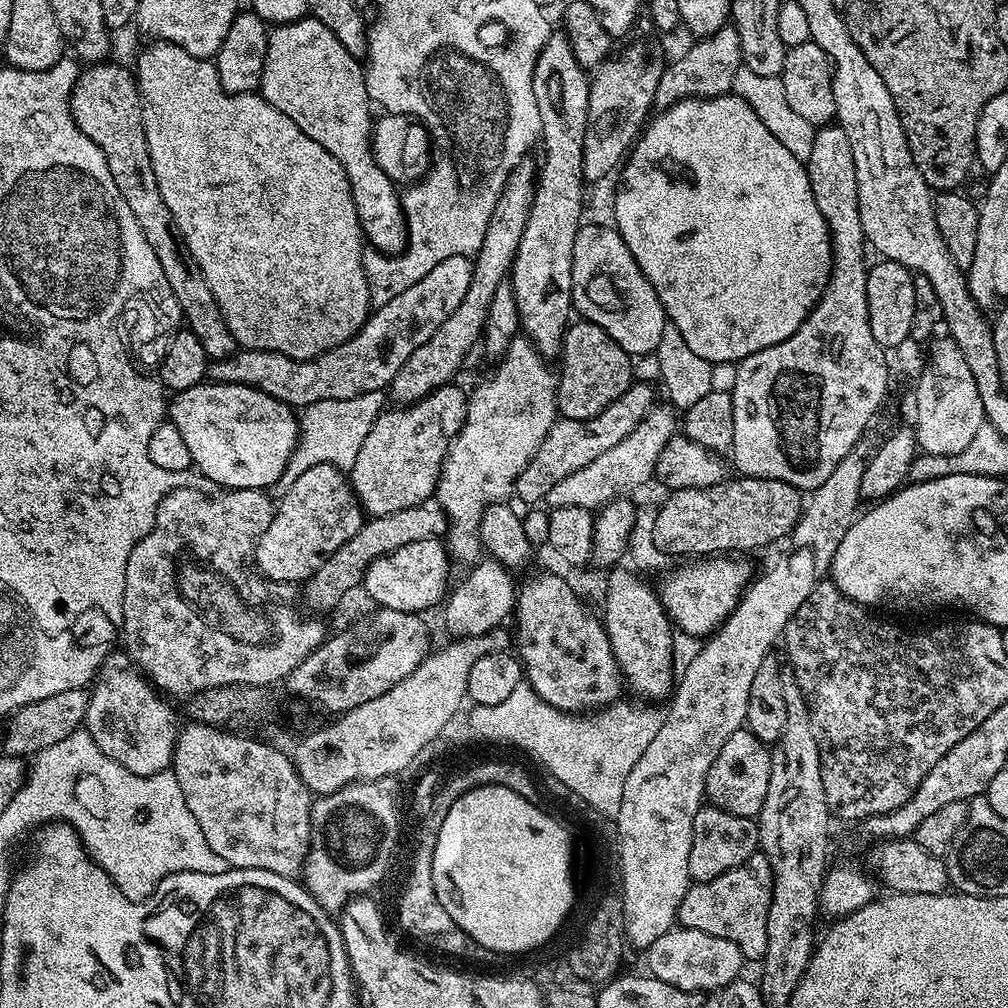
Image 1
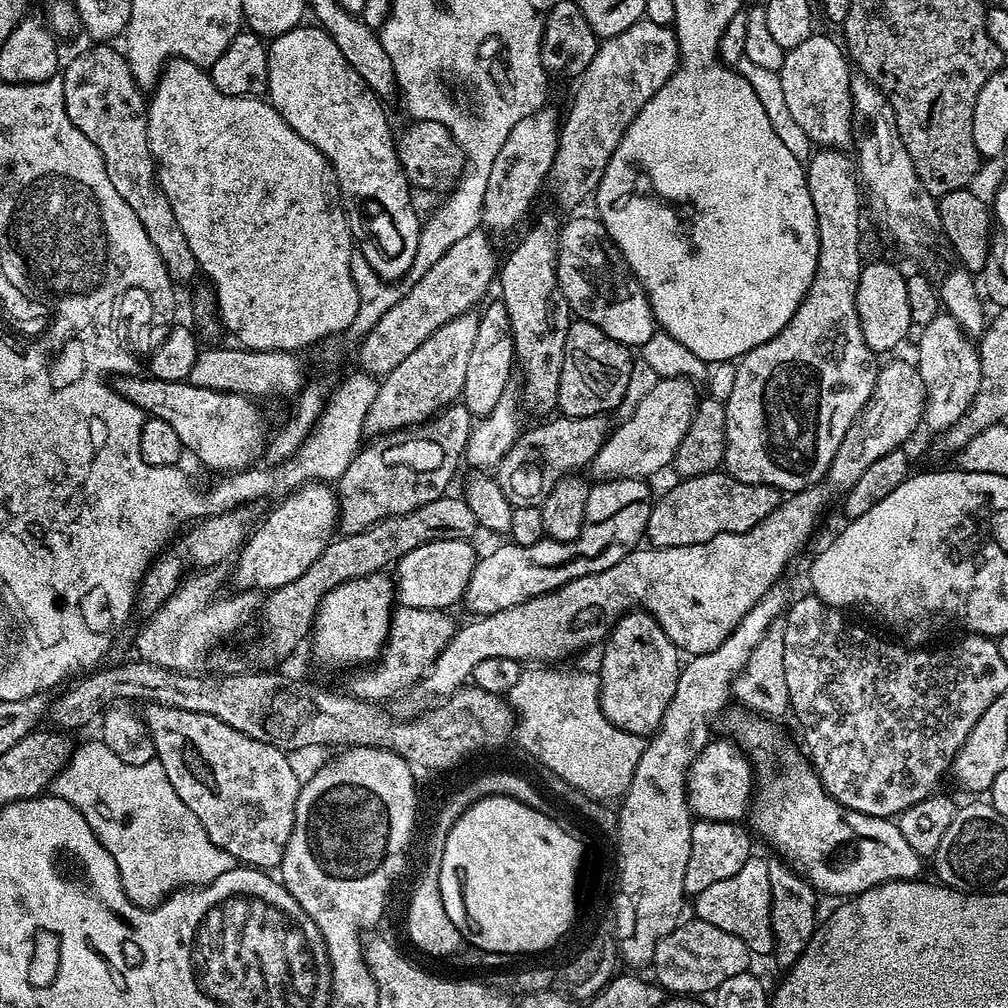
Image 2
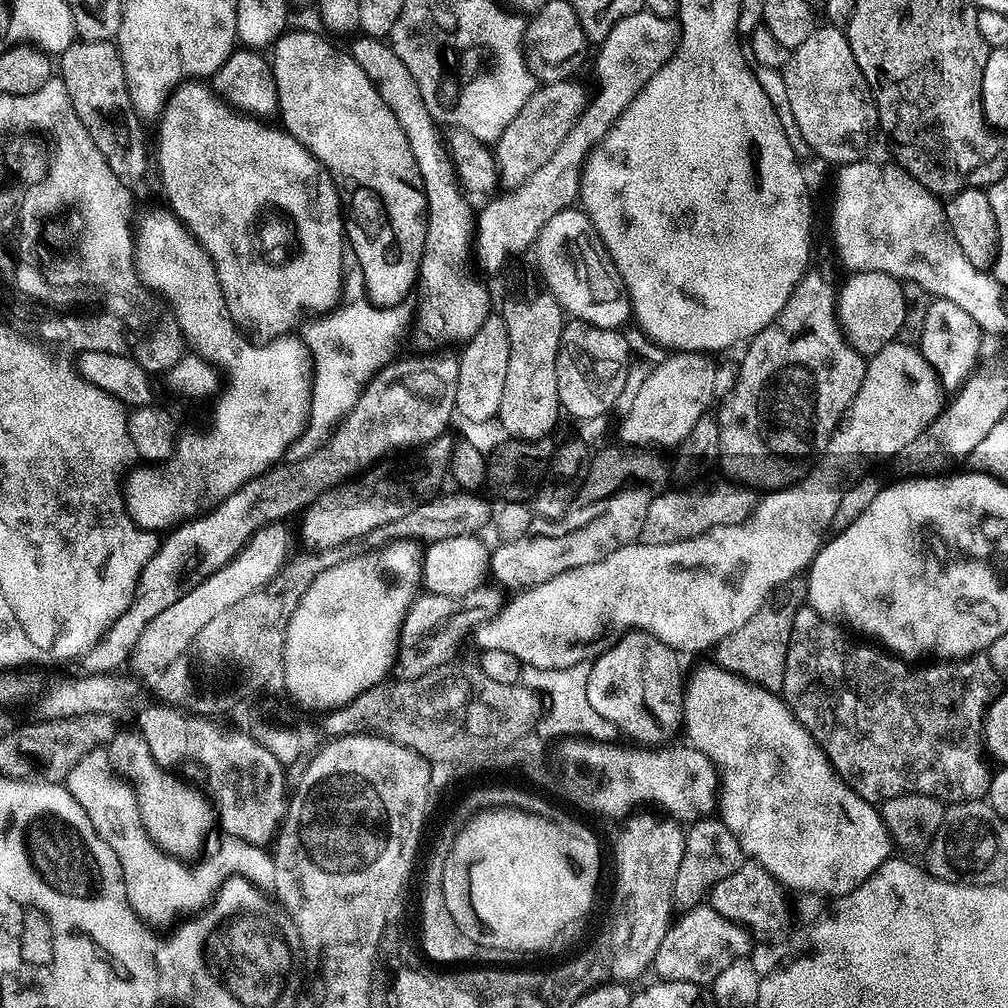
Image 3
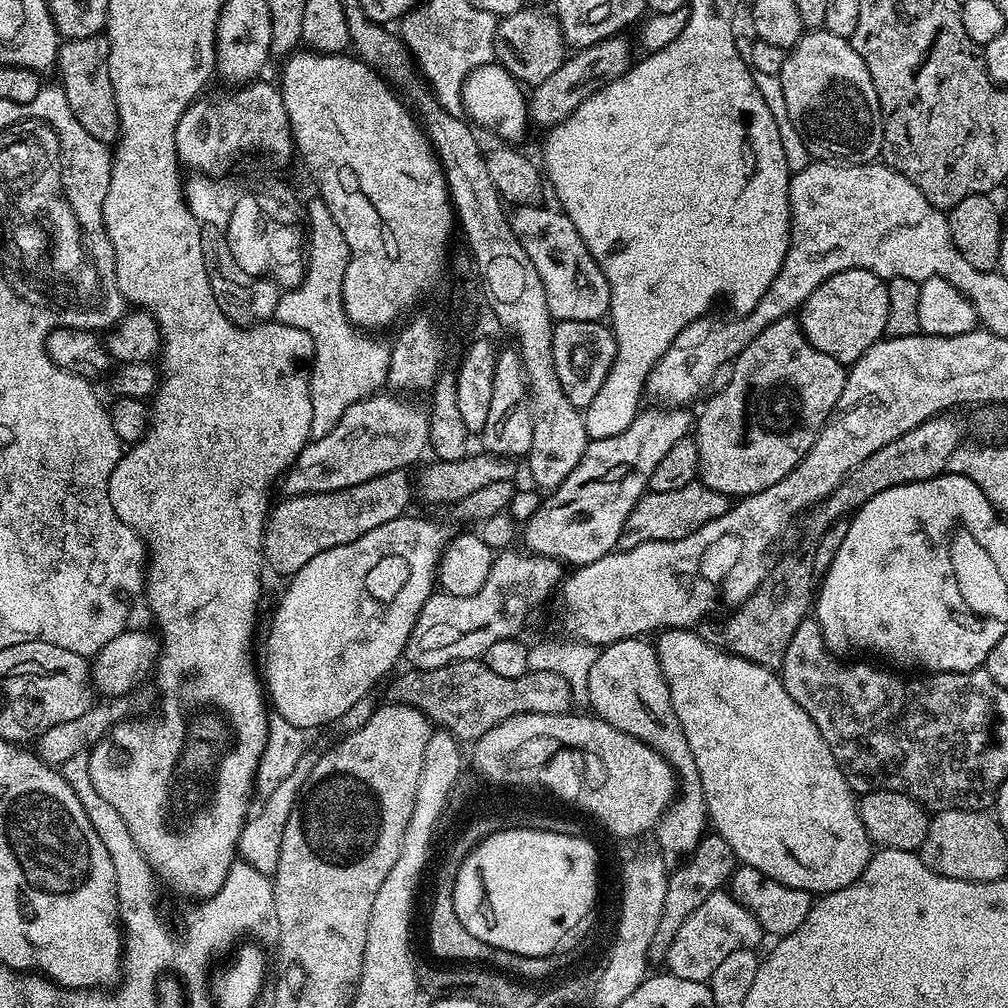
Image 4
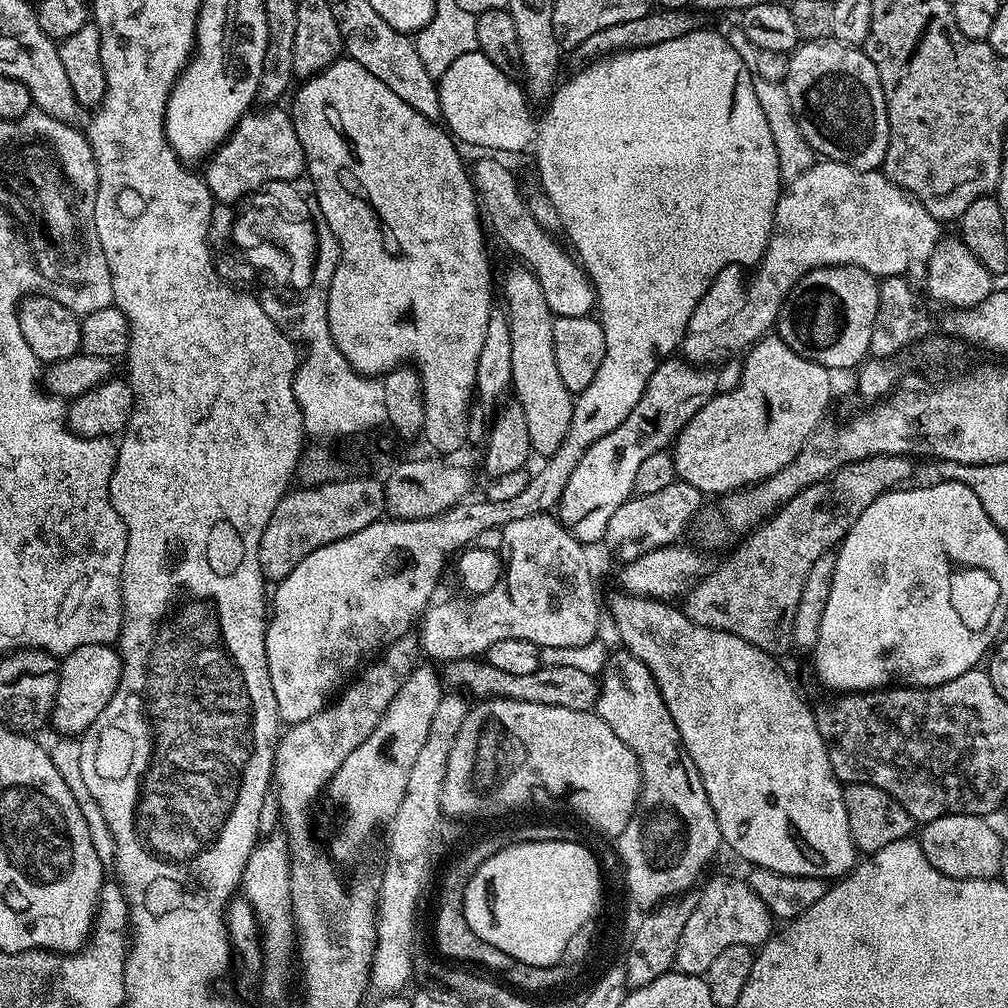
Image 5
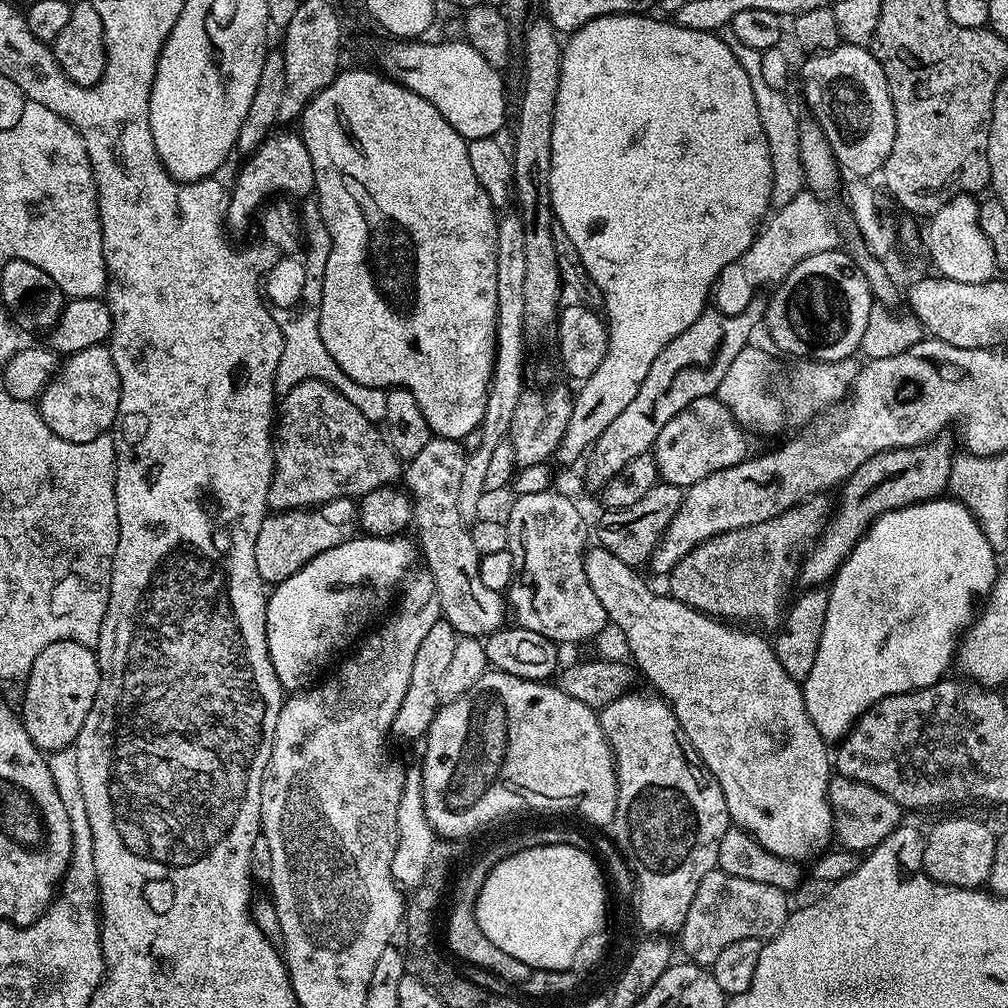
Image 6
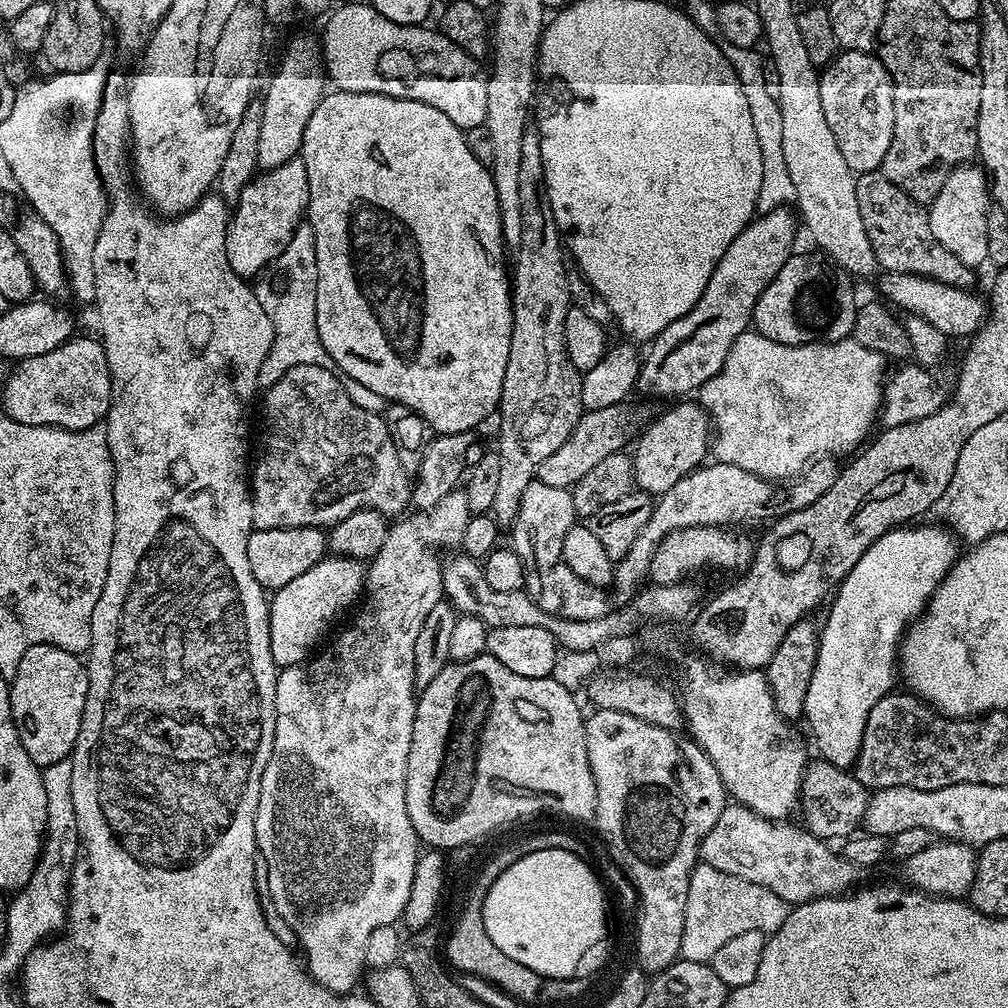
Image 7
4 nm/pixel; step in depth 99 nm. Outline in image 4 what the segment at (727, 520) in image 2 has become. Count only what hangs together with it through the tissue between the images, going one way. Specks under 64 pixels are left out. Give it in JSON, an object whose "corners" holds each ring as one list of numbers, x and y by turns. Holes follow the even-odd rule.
{"corners":[[699,482,682,486,682,490,670,490,666,494,648,492,640,497,634,510,630,510,616,547,623,550,642,546,642,542,670,542,678,538,686,538,706,522,714,518,722,518,722,514,726,514,729,507,729,497,723,496,718,490,710,490]]}

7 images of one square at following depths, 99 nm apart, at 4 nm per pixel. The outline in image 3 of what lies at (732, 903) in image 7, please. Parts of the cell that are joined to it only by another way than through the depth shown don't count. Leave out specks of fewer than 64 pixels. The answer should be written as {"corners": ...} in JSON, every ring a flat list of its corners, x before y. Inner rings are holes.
{"corners":[[701,906,683,913,669,926,662,946,658,946,658,954,654,954,652,968,660,980,708,986,726,966,730,966,730,962,745,959,752,947,754,941,741,924,722,918,722,914,711,906]]}

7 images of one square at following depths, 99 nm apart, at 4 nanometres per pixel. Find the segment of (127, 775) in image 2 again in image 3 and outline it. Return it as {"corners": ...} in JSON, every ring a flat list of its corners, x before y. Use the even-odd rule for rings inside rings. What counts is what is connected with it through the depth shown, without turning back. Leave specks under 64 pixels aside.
{"corners":[[103,747,93,750,87,759,70,770,66,787,78,806,86,810,90,822,94,822,94,830,98,830,110,850,118,854,118,862,122,862,126,898,137,918,156,930,171,929,179,916,184,918,207,908,216,899,220,887,236,876,236,868,256,868,256,864,248,864,248,860,252,860,252,856,260,860,260,853,264,850,262,847,259,852,252,852,252,844,229,836,223,841,225,844,221,852,214,853,210,860,197,868,188,868,192,866,168,855,148,837,142,826,136,793,112,771,112,764],[232,852,236,852,236,856,232,856],[244,856,248,856,248,860,244,860]]}

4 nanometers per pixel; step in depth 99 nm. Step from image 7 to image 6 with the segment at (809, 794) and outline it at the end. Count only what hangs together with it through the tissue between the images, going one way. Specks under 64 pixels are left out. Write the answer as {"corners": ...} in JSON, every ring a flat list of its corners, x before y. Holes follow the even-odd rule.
{"corners":[[839,774,833,775,828,782,828,804,832,808,832,823,834,825,834,836,837,841,848,851,857,854,867,854,883,845,884,841,891,837,892,831,899,828,902,823,902,809,898,802,894,802,894,798,890,798,886,794,882,794,882,790,878,790,874,786,870,786,866,782,858,782,851,780]]}

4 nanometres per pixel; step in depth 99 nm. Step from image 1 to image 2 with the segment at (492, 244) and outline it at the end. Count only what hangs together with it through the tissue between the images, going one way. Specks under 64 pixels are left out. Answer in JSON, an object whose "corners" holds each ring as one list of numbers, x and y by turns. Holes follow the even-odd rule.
{"corners":[[545,106,538,109,537,112,531,112,529,116,524,116,518,122,518,126,514,126,514,130,510,130,510,138,506,138,506,146,502,146,502,150,498,152,498,158,490,172,490,182,486,184,486,198,484,199,484,208,480,212,480,218,483,227,489,233,508,232,532,206,532,199,540,192,540,187,545,187,546,181,549,179,552,171,552,163,556,157,556,146,560,142,561,121,557,118,556,112,551,106],[469,310,458,314,446,322,414,354,409,354,403,362,398,362,394,370,379,381,374,402,366,414,364,431,369,437,383,436,385,432,398,432,402,428,413,428,439,414,448,405,457,403,463,394,466,366,470,350,477,339,481,313]]}

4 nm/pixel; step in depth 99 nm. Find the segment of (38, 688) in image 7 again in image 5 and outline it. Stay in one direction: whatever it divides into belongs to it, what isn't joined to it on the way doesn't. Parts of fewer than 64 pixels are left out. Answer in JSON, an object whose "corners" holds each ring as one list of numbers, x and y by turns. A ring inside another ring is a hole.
{"corners":[[91,644,78,646,78,650,68,653,59,661,58,686,56,687,56,703,52,706,51,727,56,727,60,734,68,738,79,737,102,710,106,710,106,702,114,694,120,684,122,661,119,651,112,644]]}

